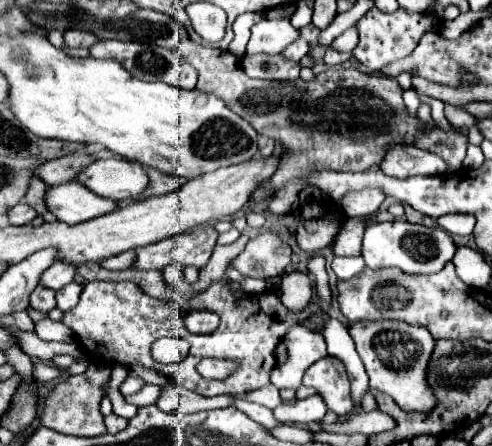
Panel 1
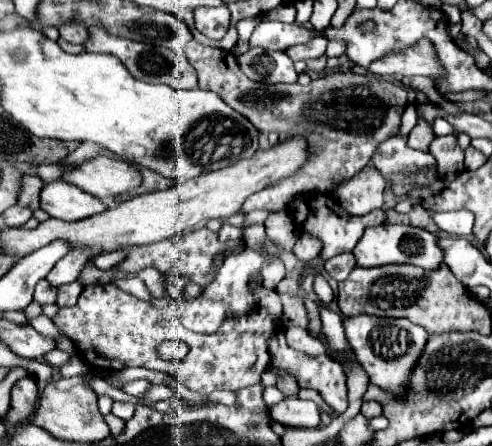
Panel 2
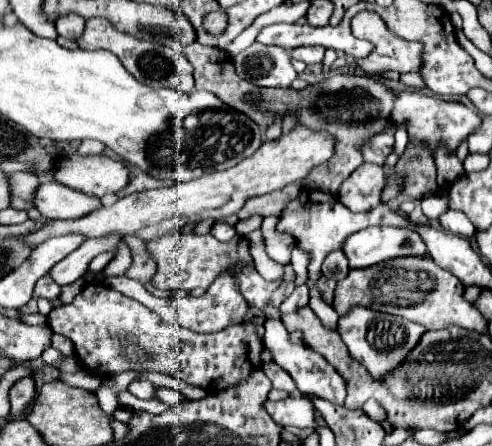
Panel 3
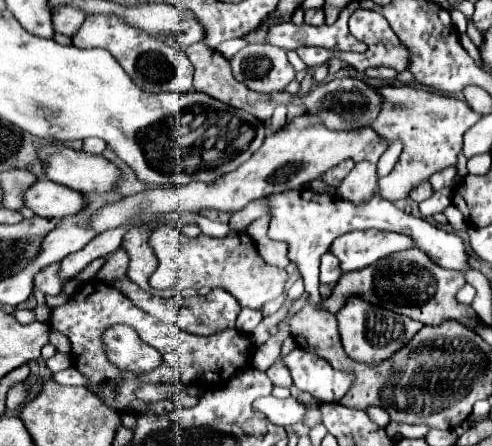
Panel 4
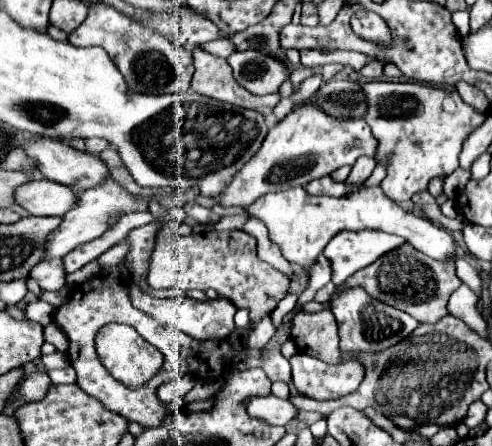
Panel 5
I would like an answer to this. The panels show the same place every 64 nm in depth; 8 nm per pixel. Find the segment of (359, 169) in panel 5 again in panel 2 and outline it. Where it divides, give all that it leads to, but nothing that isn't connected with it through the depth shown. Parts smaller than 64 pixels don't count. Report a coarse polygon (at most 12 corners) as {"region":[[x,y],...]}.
{"region":[[366,166],[336,190],[352,214],[384,204],[384,176]]}

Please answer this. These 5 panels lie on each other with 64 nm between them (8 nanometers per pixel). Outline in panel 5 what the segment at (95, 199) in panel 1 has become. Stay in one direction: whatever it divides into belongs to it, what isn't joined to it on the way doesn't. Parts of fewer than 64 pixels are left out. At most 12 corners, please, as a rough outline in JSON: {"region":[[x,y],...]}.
{"region":[[52,180],[16,188],[14,202],[32,216],[64,216],[76,194]]}

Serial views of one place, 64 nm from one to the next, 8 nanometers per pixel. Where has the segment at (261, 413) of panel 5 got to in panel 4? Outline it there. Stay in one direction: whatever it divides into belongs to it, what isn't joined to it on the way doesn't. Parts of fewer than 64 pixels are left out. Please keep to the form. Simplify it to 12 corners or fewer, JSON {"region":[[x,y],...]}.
{"region":[[294,396],[258,398],[254,410],[272,424],[296,424],[306,414]]}

